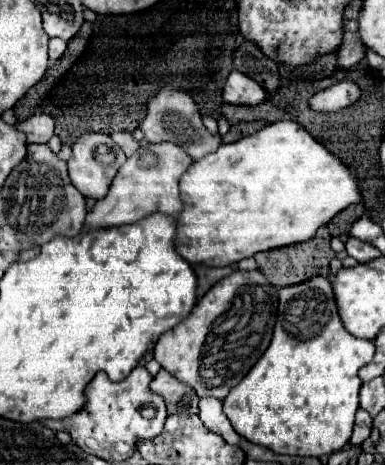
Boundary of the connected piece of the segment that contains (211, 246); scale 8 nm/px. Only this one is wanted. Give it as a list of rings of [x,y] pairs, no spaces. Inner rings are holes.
[[[274,122],[268,124],[266,128],[262,128],[260,132],[252,134],[252,136],[244,136],[238,142],[232,144],[222,144],[216,152],[204,156],[202,160],[196,160],[190,170],[186,170],[186,174],[182,176],[180,182],[180,190],[182,190],[182,202],[186,202],[186,206],[182,208],[182,214],[176,218],[176,236],[174,236],[174,250],[190,264],[208,264],[208,266],[228,266],[228,264],[236,264],[244,258],[254,256],[256,252],[264,252],[264,250],[274,250],[274,248],[282,248],[282,246],[290,246],[290,244],[298,244],[298,242],[306,242],[314,236],[314,232],[328,224],[340,210],[344,210],[350,204],[360,202],[360,190],[356,180],[350,176],[350,170],[334,156],[330,154],[320,142],[316,142],[300,124],[296,122]]]

